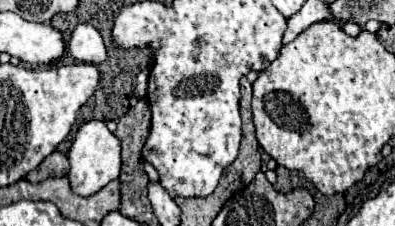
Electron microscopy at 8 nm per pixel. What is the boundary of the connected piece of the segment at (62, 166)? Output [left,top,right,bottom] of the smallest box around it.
[28,152,70,182]

